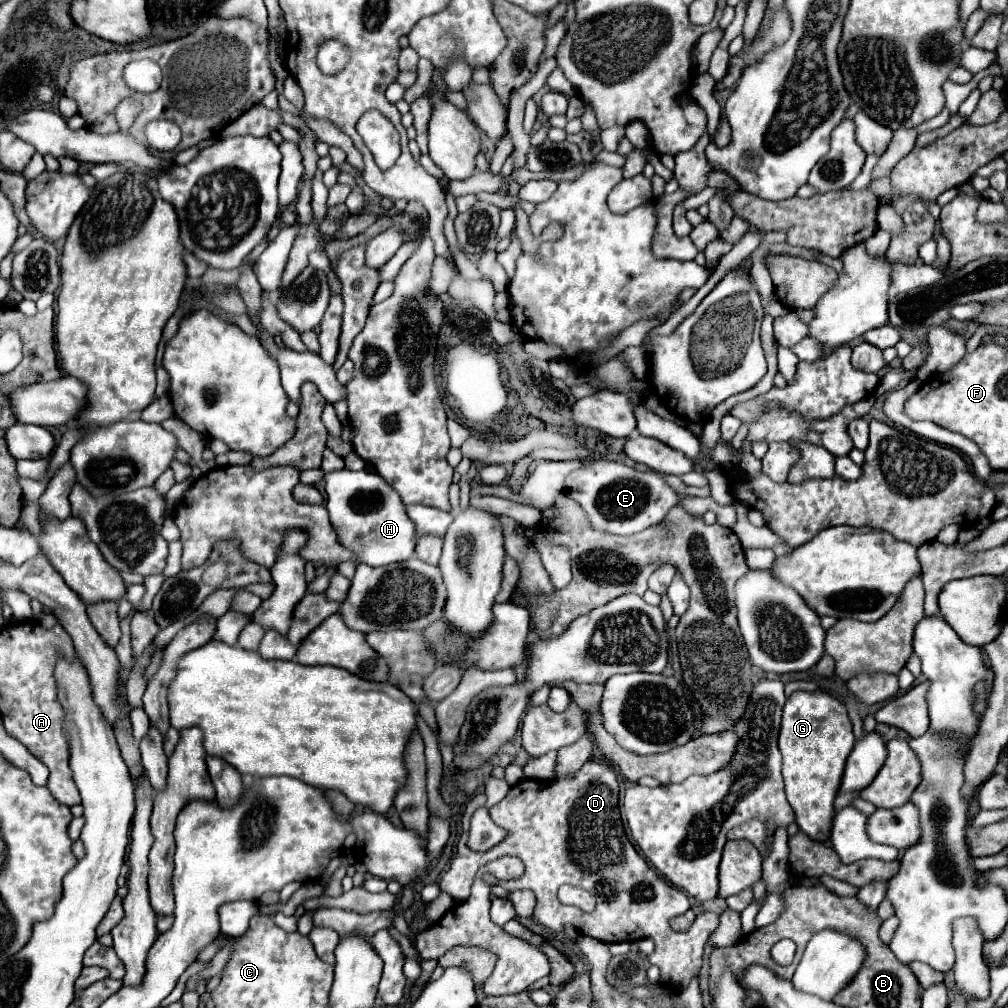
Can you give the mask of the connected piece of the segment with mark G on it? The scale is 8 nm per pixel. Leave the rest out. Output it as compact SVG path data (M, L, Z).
M794 692L784 706L778 746L782 752L782 774L786 800L796 814L802 832L826 840L832 828L834 798L840 788L846 758L854 748L852 722L846 706L828 692Z

